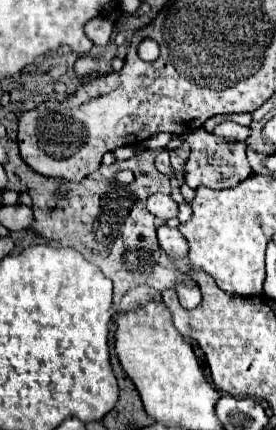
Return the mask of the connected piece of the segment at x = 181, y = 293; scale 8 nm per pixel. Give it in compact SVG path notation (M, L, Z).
M178 284L176 286L176 292L178 292L178 298L180 298L180 304L186 308L186 310L192 310L196 306L200 306L202 302L202 294L198 290L198 286L194 284Z

